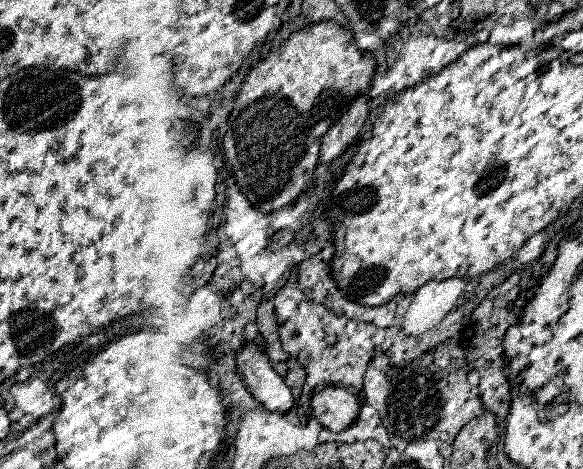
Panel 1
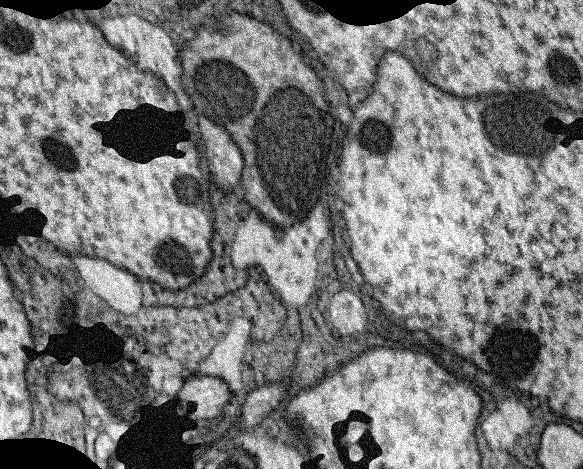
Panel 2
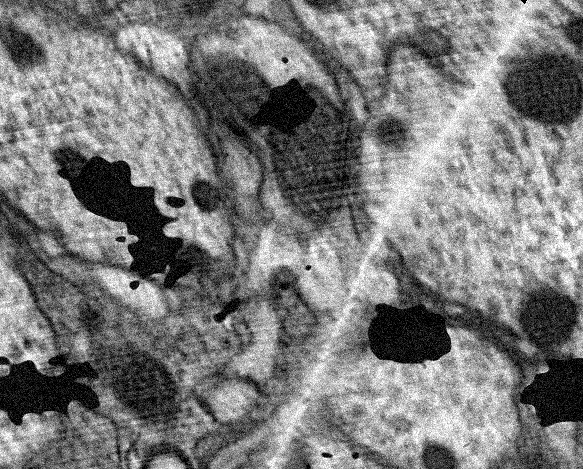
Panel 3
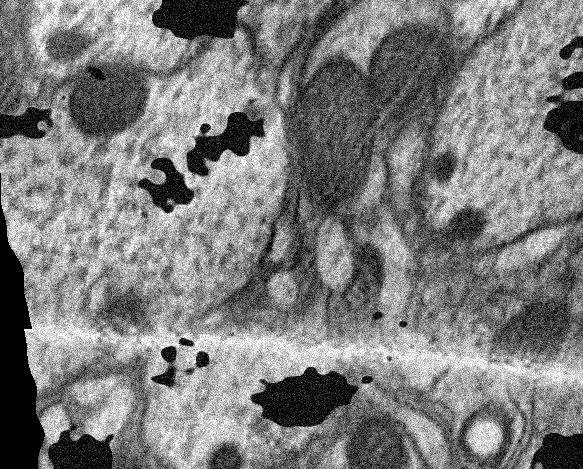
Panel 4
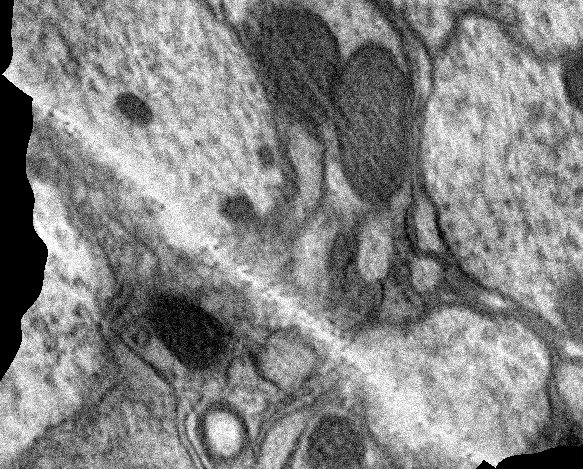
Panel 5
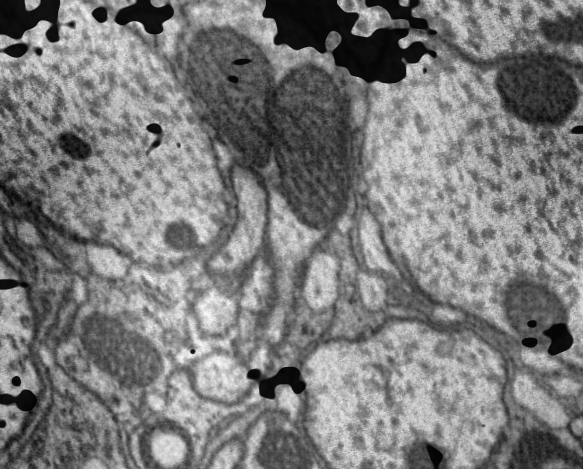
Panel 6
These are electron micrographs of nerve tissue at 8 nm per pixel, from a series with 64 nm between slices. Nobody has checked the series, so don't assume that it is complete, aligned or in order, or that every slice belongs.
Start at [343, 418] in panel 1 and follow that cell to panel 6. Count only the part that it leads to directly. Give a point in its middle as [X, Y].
[220, 377]

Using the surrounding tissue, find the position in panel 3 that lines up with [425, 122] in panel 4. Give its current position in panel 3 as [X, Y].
[219, 150]

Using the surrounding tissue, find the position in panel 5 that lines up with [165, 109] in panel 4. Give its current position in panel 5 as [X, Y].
[544, 97]

